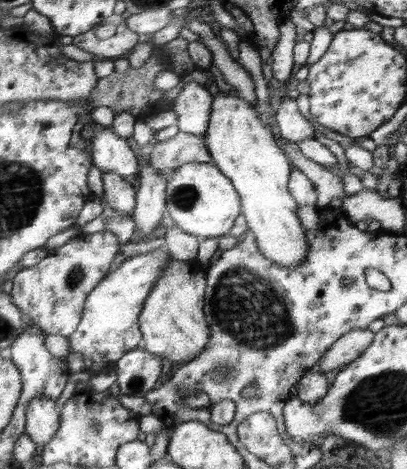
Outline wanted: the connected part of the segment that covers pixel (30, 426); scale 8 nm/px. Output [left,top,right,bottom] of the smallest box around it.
[25,394,61,445]

